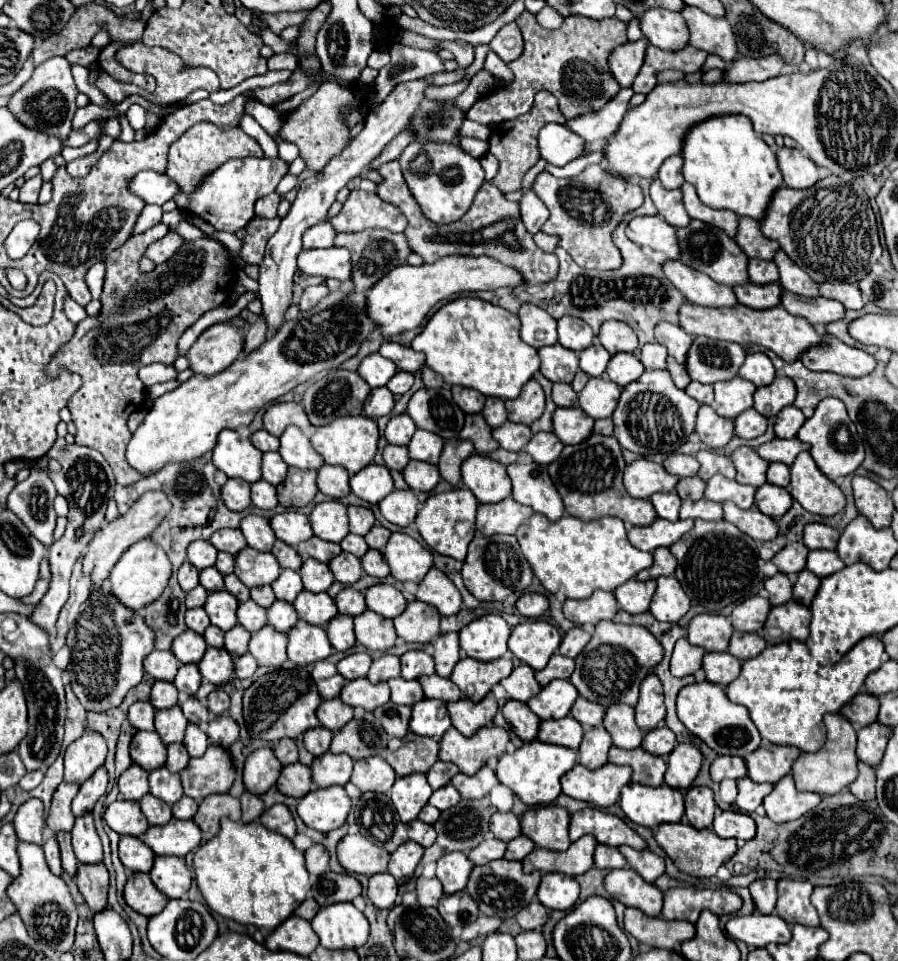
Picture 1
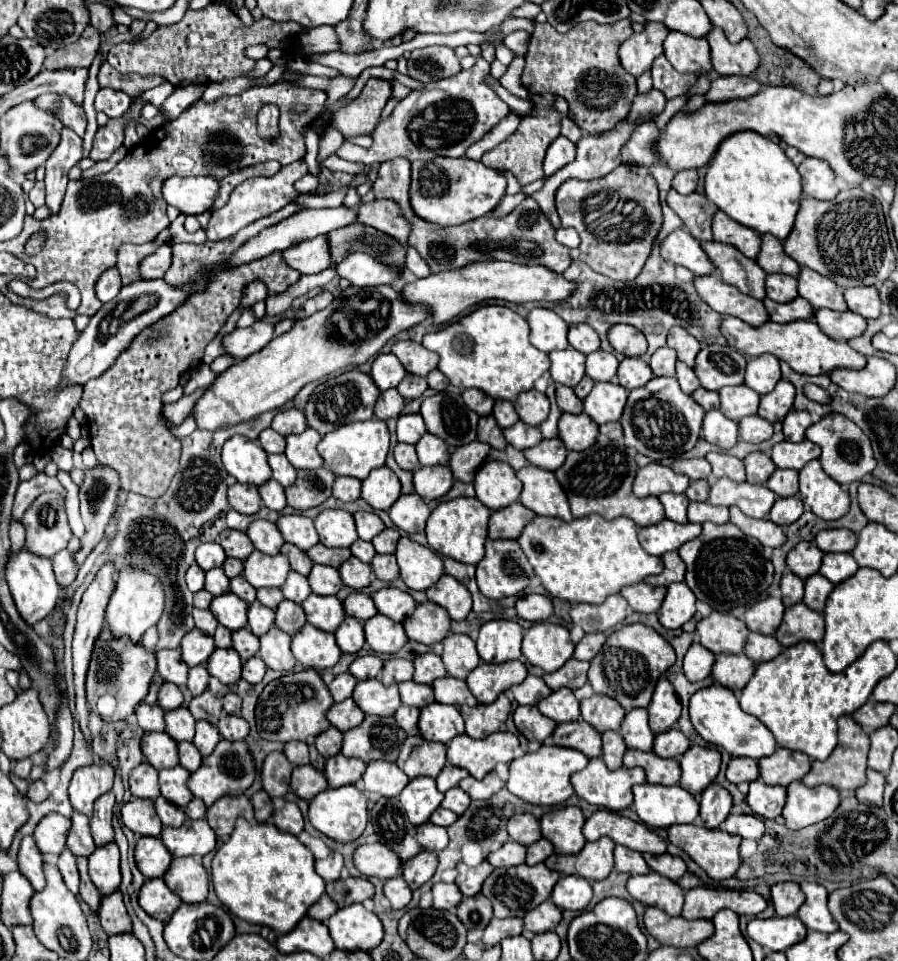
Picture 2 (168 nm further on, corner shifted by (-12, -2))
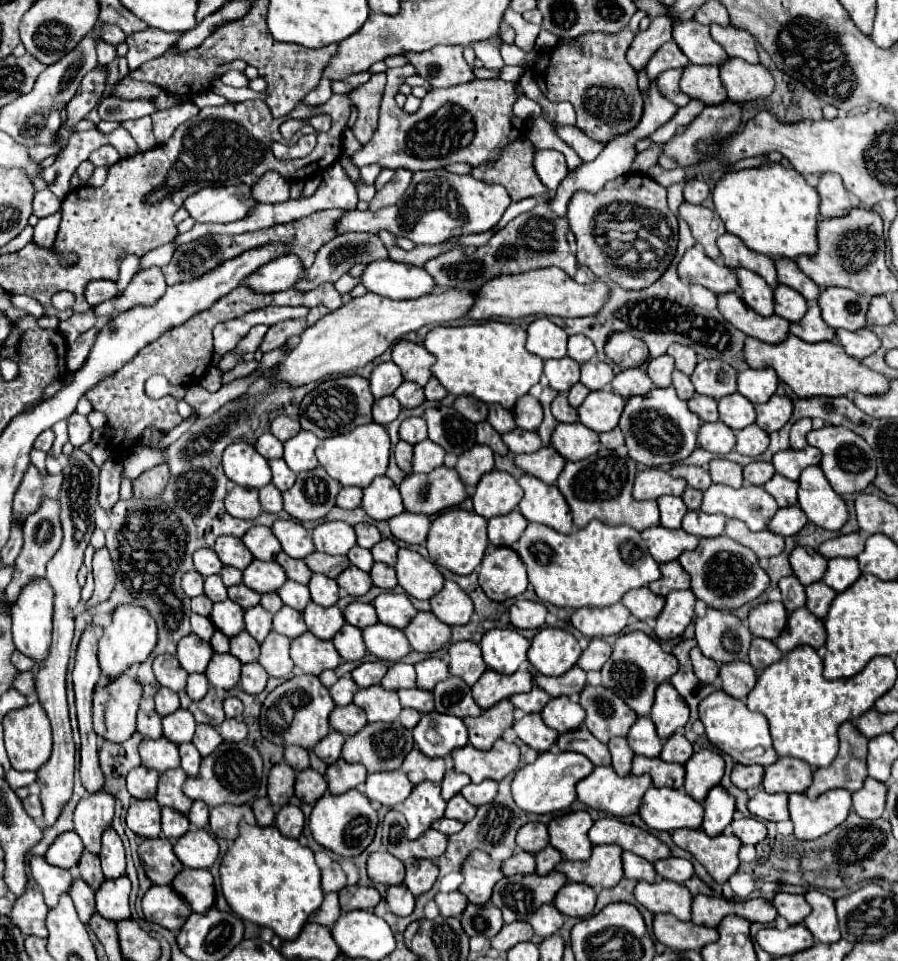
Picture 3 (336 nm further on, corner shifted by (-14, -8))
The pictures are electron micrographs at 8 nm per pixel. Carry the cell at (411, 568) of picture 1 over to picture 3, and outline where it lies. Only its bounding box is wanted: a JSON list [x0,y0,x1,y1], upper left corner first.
[394,549,444,599]

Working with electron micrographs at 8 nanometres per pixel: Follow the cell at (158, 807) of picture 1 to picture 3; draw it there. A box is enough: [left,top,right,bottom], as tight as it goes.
[162,807,188,841]

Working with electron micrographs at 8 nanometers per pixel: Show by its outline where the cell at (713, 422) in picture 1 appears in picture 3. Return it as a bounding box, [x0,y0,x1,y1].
[698,421,736,455]

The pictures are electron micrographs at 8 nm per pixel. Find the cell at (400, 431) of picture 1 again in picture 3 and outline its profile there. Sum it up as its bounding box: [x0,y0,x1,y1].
[400,417,426,445]

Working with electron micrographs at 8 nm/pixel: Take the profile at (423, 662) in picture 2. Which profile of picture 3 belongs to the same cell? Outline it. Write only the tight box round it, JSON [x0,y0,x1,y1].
[416,657,450,691]

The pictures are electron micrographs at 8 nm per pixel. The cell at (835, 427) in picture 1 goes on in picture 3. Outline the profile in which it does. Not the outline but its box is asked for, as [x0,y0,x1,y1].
[808,425,876,495]

